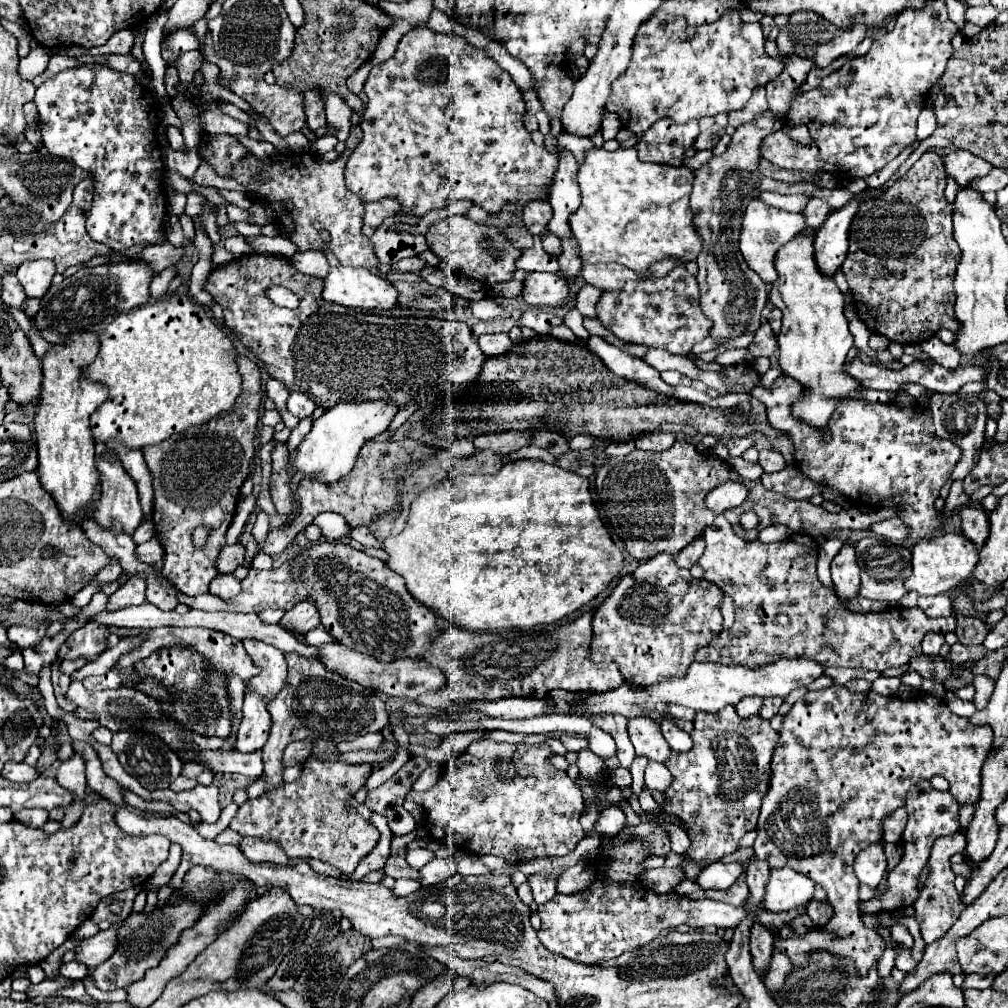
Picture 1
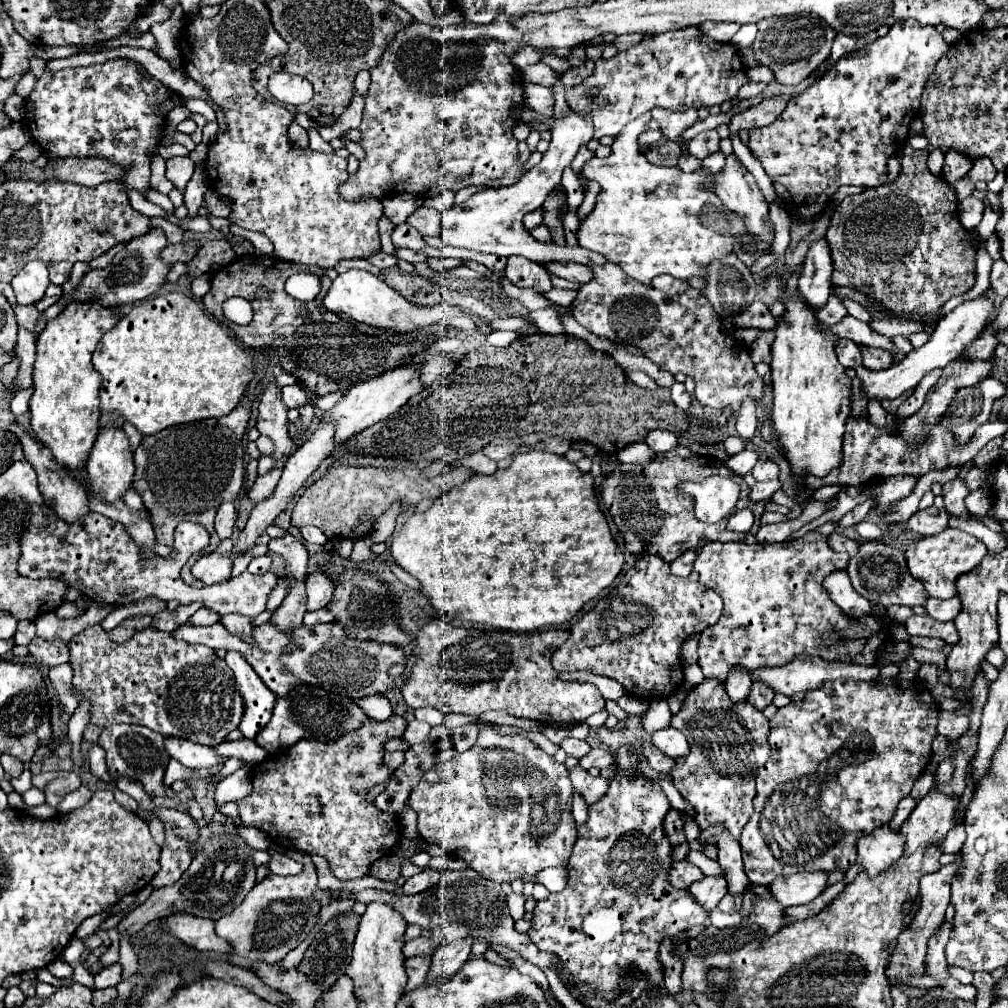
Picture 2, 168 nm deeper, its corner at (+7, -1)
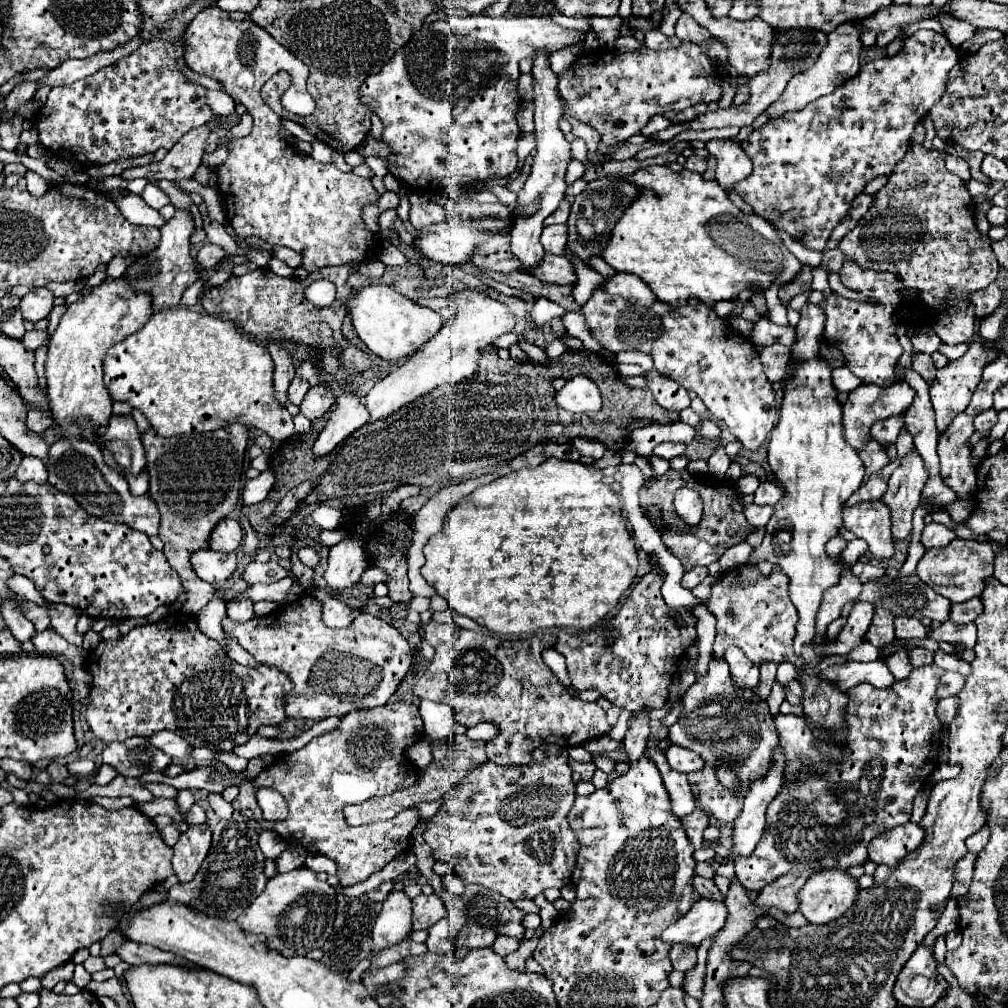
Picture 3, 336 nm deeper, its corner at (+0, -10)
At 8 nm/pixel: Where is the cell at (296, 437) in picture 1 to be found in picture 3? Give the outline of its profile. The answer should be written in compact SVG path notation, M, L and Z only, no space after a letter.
M317 384L317 386L309 388L309 392L303 398L299 408L309 420L315 420L315 418L323 416L333 406L333 402L335 402L333 390L327 384Z

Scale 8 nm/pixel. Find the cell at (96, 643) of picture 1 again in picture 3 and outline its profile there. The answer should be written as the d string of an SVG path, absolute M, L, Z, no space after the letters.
M173 612L153 624L135 626L127 636L117 640L99 642L99 646L87 656L87 668L93 674L87 722L91 732L103 742L151 736L159 730L171 730L183 736L191 746L227 752L239 744L245 744L259 726L281 724L287 718L285 696L293 688L291 678L283 676L283 672L277 668L265 664L247 668L235 664L235 660L225 654L219 642L207 638L199 630L195 616L187 616L183 612Z

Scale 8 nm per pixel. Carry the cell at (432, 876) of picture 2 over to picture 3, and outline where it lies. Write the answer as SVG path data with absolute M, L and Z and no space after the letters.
M437 894L413 898L413 930L423 930L445 918L445 906Z

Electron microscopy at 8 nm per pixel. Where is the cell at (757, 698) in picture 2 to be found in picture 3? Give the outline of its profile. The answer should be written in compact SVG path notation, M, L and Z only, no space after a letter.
M761 664L761 676L757 686L757 694L761 698L767 698L771 692L771 686L775 682L775 670L777 670L777 664Z

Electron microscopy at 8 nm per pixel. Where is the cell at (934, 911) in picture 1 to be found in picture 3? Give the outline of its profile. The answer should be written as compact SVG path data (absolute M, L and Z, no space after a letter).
M983 826L979 832L975 832L975 834L967 840L967 848L969 848L969 852L973 852L973 854L981 852L981 850L987 846L987 840L989 840L989 828Z

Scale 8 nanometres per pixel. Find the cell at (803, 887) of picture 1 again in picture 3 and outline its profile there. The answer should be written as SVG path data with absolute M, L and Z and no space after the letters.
M839 870L813 874L799 892L799 912L811 924L827 924L843 916L859 894L857 878Z

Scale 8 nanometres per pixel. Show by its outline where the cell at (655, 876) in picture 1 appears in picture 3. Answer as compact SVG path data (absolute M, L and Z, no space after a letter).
M695 878L693 880L695 884L695 888L697 888L697 892L701 894L701 898L709 898L709 900L719 900L719 902L723 902L725 900L725 896L719 892L719 888L715 886L715 882L713 880L705 880L705 878Z

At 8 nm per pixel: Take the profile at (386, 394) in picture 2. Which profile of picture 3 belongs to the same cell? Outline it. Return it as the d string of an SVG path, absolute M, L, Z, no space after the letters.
M475 290L453 292L447 296L447 300L455 308L455 314L443 322L443 328L431 340L427 340L411 358L407 358L405 364L401 364L397 370L387 374L381 382L377 382L369 390L367 410L371 412L371 422L391 416L395 410L431 392L433 388L445 384L457 384L473 376L477 372L483 348L491 346L501 334L513 332L515 328L513 312L485 292L475 292Z

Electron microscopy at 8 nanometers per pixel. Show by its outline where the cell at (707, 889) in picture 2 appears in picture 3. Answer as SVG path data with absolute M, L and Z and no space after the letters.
M701 898L693 904L687 916L681 916L671 928L663 932L663 942L685 944L699 948L701 942L723 928L727 918L727 908L723 902L711 902Z

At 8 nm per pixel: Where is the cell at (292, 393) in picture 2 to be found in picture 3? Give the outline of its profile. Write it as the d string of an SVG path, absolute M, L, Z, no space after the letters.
M295 376L293 380L291 380L291 384L289 384L289 390L287 390L287 394L289 394L289 400L293 402L293 404L301 404L301 400L303 400L303 396L307 394L307 390L309 390L309 386L307 386L307 380L303 380L301 376Z

